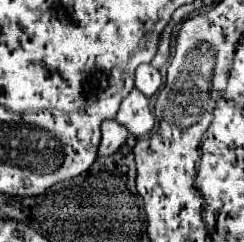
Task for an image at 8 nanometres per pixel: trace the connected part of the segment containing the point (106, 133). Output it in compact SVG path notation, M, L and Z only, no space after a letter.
M107 119L101 125L101 145L99 145L99 155L111 155L115 153L127 139L129 131L117 123L115 119Z

